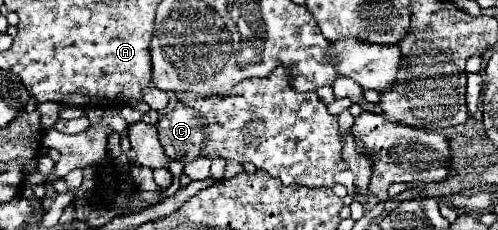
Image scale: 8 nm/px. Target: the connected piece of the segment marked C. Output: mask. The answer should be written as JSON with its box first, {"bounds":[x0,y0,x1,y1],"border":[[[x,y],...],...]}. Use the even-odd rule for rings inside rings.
{"bounds":[156,103,204,161],"border":[[[178,103],[170,113],[162,115],[156,123],[158,139],[166,157],[178,161],[194,161],[200,157],[204,143],[204,119],[190,107]]]}

